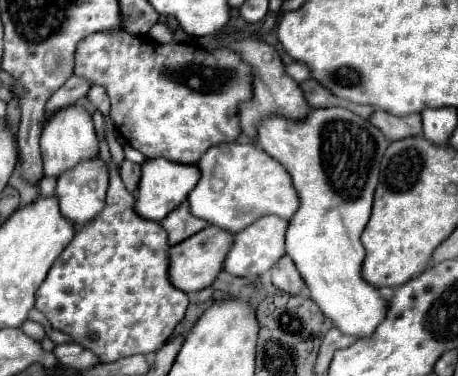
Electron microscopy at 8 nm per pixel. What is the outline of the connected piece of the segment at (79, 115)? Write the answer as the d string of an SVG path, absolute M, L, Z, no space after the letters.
M66 107L48 119L48 125L40 137L40 153L44 163L44 177L60 177L64 171L76 167L82 161L98 157L98 139L94 133L92 117L82 107Z

